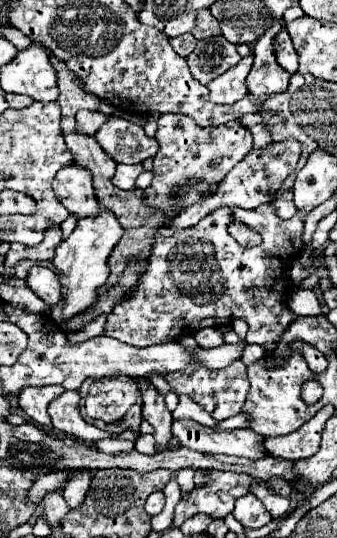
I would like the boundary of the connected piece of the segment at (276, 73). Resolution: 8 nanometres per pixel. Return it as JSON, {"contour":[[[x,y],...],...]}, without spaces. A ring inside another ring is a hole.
{"contour":[[[271,26],[257,40],[257,44],[253,48],[253,66],[247,76],[247,88],[259,100],[263,100],[269,94],[285,92],[289,86],[291,74],[281,70],[281,66],[277,66],[273,46],[269,44],[269,42],[273,42],[277,30],[281,30],[281,26]]]}

